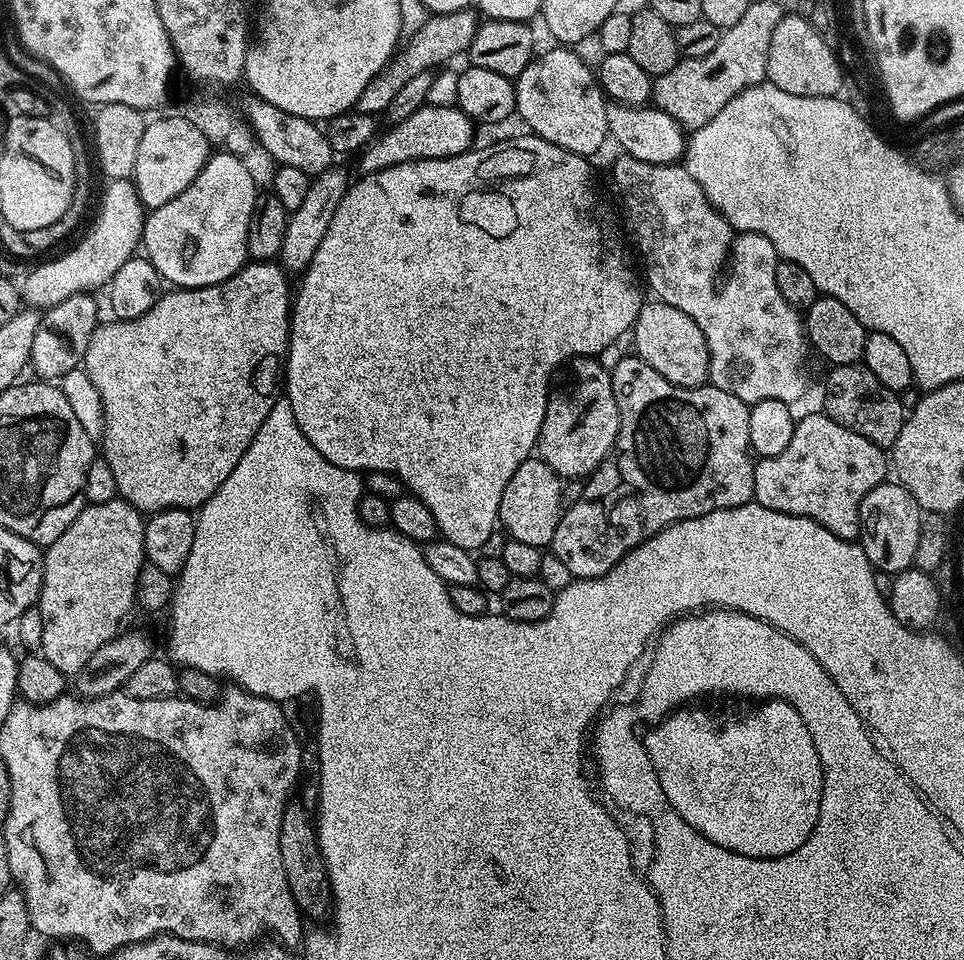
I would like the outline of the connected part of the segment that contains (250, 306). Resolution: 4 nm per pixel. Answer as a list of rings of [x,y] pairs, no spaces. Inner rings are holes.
[[[248,262],[244,267],[239,268],[232,277],[224,280],[220,284],[214,286],[206,286],[205,288],[186,288],[183,290],[168,290],[157,300],[156,305],[150,310],[146,310],[146,314],[142,314],[142,318],[134,318],[133,320],[112,320],[108,324],[101,323],[96,329],[96,333],[90,338],[90,342],[86,346],[86,354],[82,361],[83,371],[88,371],[88,380],[92,383],[92,388],[96,391],[96,396],[100,399],[100,408],[104,411],[104,452],[102,448],[102,459],[108,464],[110,471],[114,474],[114,482],[119,499],[125,500],[127,504],[133,504],[141,514],[151,514],[153,512],[165,512],[168,508],[187,508],[189,510],[199,509],[200,505],[208,501],[214,494],[214,490],[218,490],[218,486],[222,486],[222,482],[226,482],[226,478],[230,478],[230,470],[234,470],[234,466],[238,466],[238,462],[242,458],[242,454],[246,454],[246,450],[250,446],[250,442],[254,438],[254,434],[258,434],[258,426],[262,426],[262,422],[266,422],[266,414],[270,414],[270,406],[274,406],[274,402],[278,399],[276,392],[276,383],[281,383],[282,369],[286,364],[288,354],[288,334],[290,331],[290,292],[288,296],[288,280],[283,268],[276,262]]]

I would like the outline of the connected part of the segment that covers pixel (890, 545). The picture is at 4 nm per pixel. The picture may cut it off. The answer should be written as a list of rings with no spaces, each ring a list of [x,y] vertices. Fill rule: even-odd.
[[[899,482],[879,484],[870,490],[870,494],[866,494],[860,507],[858,540],[877,573],[895,574],[915,565],[921,515],[922,509],[916,499]]]

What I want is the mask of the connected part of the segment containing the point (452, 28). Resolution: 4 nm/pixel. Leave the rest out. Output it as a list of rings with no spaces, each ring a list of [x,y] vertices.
[[[464,9],[450,15],[431,15],[419,31],[411,33],[407,39],[408,44],[406,42],[403,45],[404,50],[402,48],[399,53],[401,56],[398,64],[393,63],[389,70],[380,72],[374,79],[364,84],[354,110],[367,116],[381,115],[394,95],[412,76],[422,71],[435,69],[436,65],[442,64],[445,60],[450,60],[458,54],[463,55],[468,50],[470,42],[473,41],[478,27],[478,19],[476,20],[473,14],[475,14],[473,11]]]

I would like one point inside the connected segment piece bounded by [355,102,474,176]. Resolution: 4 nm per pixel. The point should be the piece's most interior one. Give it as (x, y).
(434, 131)

